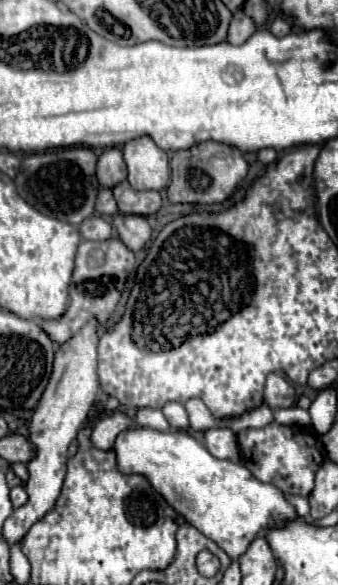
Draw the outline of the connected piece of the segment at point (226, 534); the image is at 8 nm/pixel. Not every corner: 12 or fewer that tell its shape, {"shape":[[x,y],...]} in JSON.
{"shape":[[123,430],[145,476],[233,560],[297,516],[277,486],[185,430]]}

